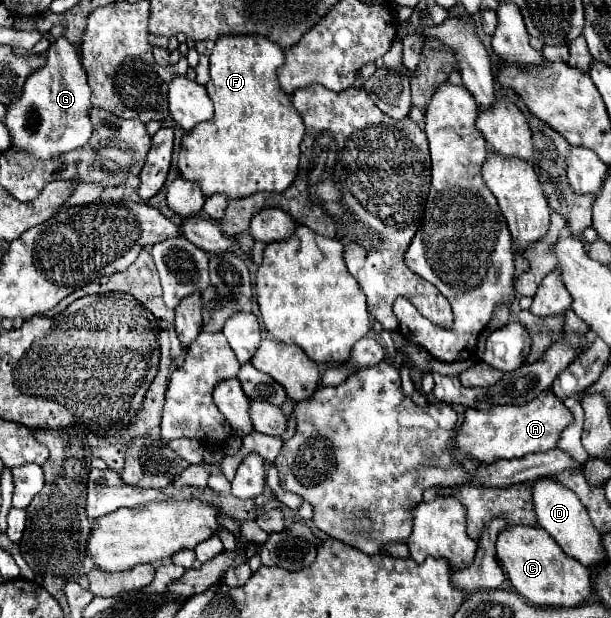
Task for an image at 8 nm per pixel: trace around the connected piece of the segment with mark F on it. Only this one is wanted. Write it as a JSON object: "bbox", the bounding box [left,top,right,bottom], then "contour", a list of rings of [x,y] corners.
{"bbox":[177,35,303,199],"contour":[[[227,35],[215,41],[211,53],[209,97],[215,103],[215,115],[195,125],[181,139],[177,167],[183,179],[199,183],[205,197],[223,193],[227,199],[243,199],[257,191],[285,191],[299,169],[299,145],[303,139],[303,121],[291,105],[291,97],[281,91],[277,69],[283,65],[285,53],[273,41],[259,35]]]}

